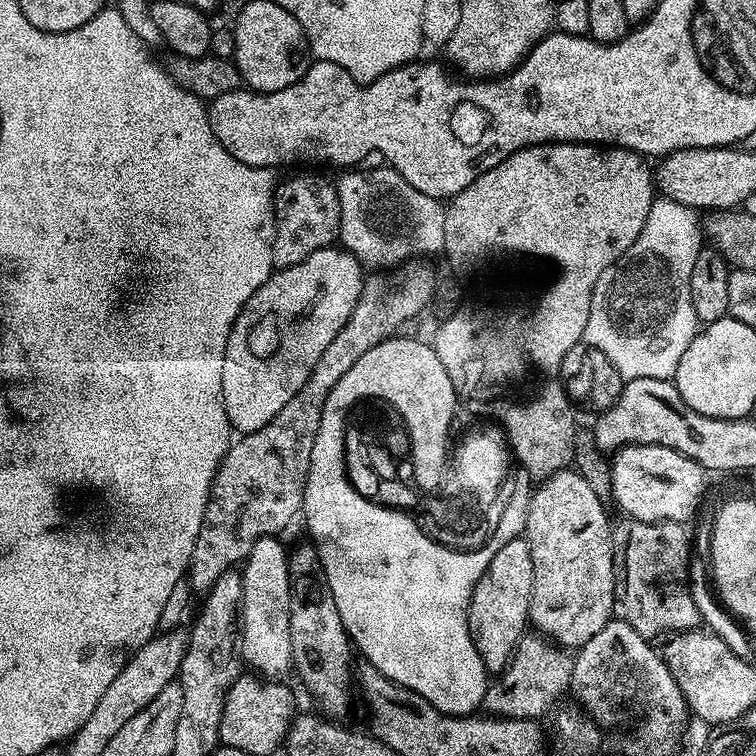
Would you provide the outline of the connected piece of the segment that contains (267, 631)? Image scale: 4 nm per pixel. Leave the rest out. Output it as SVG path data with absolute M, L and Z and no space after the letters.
M267 536L254 544L247 560L242 564L244 577L244 606L242 609L242 656L253 664L260 674L280 674L289 671L292 662L290 646L290 586L292 580L288 576L288 552L279 544L276 536Z

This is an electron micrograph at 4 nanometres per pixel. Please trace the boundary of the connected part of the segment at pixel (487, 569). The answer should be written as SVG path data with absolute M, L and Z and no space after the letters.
M524 538L501 543L498 554L484 565L482 578L472 585L472 597L468 603L468 629L484 669L490 674L499 674L507 668L518 642L526 635L530 624L530 586L534 586L534 562L530 562L530 546Z

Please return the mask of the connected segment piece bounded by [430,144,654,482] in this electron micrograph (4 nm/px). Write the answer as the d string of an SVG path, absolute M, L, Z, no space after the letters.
M535 144L529 148L518 150L507 156L498 166L480 172L466 190L451 197L444 210L444 250L448 256L448 264L455 275L466 282L466 299L455 314L448 320L439 321L440 329L436 337L430 340L432 349L438 354L438 362L442 362L442 370L450 374L450 382L456 385L457 393L469 396L476 404L484 407L488 416L496 415L499 427L503 429L510 445L511 455L518 461L519 467L527 470L533 481L543 482L555 472L565 471L573 463L576 451L576 416L572 413L573 401L564 392L564 382L560 378L562 358L570 346L584 340L586 322L590 318L590 302L592 291L602 278L602 274L614 261L622 258L630 246L634 246L634 238L642 234L642 226L646 226L646 214L650 214L650 206L654 199L654 176L646 165L645 157L631 148L601 146L598 144Z

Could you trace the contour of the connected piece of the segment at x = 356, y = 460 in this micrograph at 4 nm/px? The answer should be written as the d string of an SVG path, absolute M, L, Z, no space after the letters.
M364 392L361 396L356 396L356 400L352 400L352 406L344 411L344 428L340 428L340 461L344 468L344 484L348 484L348 488L354 488L358 493L359 500L370 502L375 500L380 512L392 512L392 516L404 516L407 508L419 509L422 502L429 499L424 488L432 488L432 484L420 484L420 475L416 473L416 436L412 436L412 424L408 424L408 416L404 416L404 412L400 412L400 404L396 404L396 400L388 400L388 396L375 396L373 392Z

